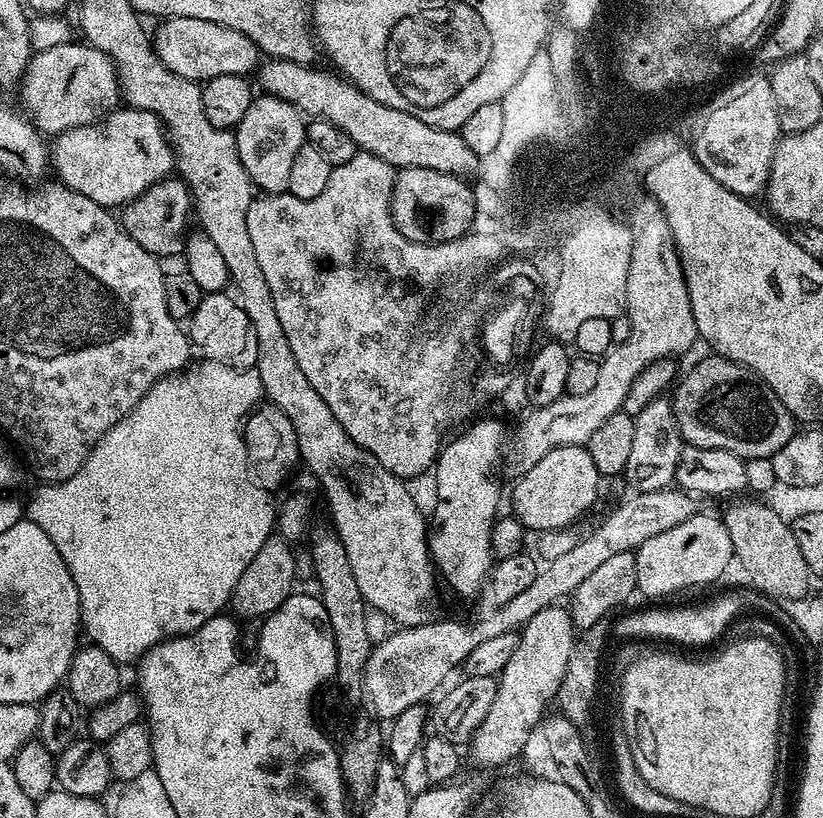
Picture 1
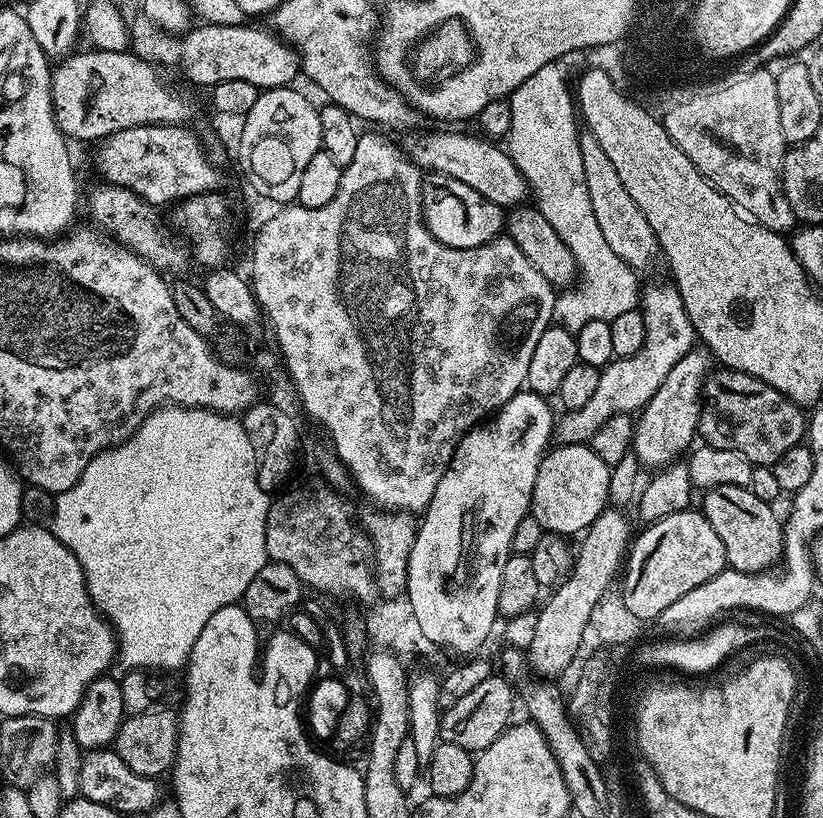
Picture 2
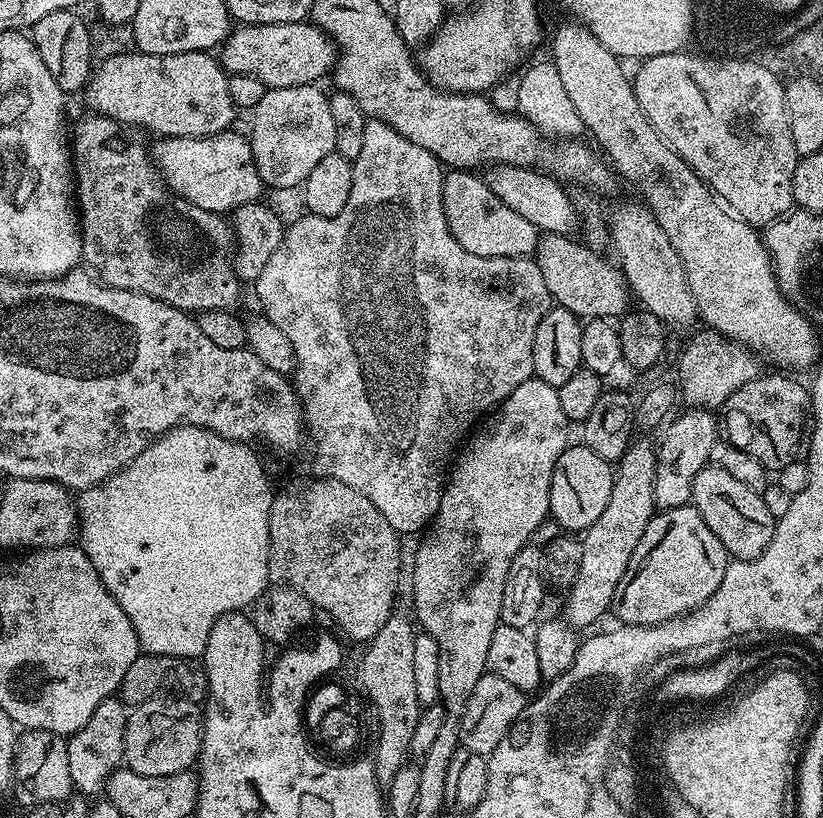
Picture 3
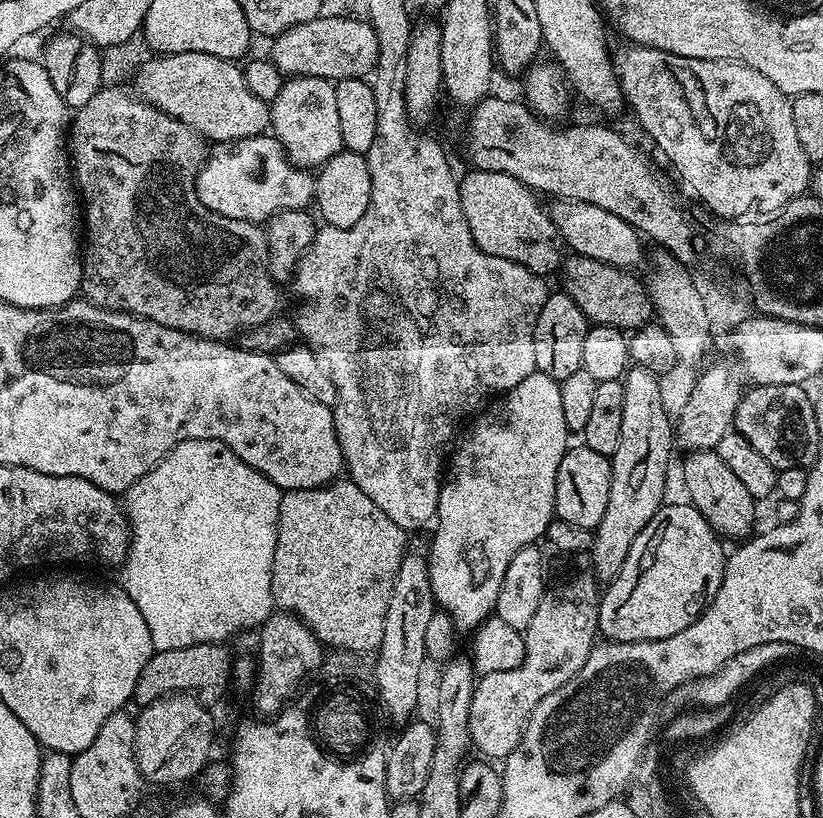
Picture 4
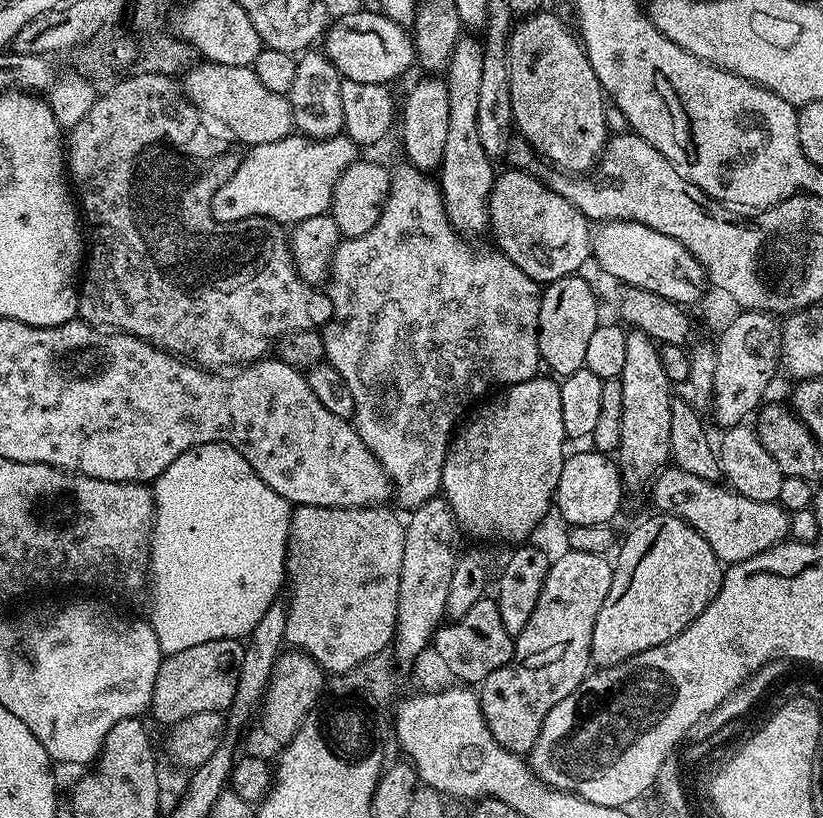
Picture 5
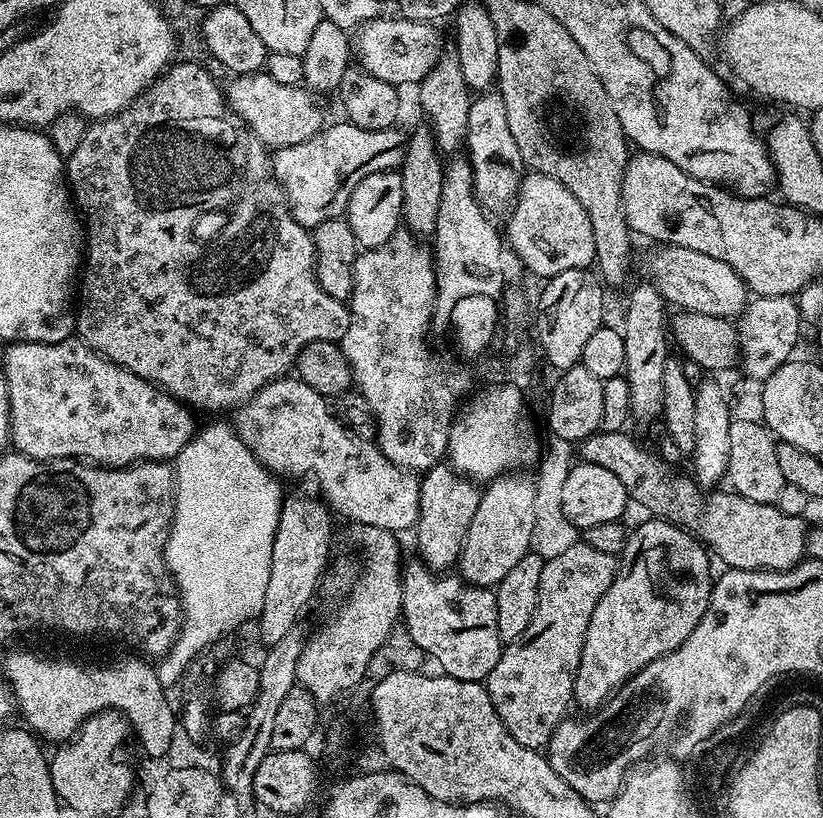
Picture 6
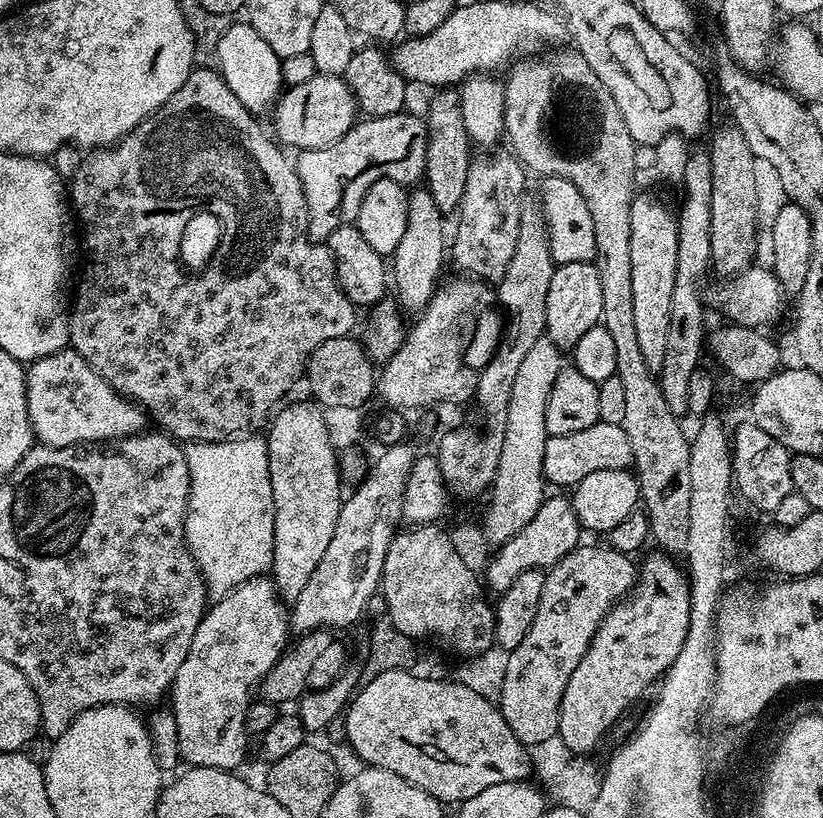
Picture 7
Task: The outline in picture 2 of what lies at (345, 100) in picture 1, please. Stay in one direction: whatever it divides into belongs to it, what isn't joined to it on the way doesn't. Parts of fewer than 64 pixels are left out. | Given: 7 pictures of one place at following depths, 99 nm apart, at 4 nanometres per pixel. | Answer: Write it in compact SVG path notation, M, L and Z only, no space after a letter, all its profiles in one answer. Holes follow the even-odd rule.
M416 130L402 140L402 147L408 157L425 173L440 172L458 182L466 182L470 190L478 190L484 200L499 204L505 210L511 210L529 199L530 191L518 166L508 152L499 143L479 135L466 136L460 132L424 132Z

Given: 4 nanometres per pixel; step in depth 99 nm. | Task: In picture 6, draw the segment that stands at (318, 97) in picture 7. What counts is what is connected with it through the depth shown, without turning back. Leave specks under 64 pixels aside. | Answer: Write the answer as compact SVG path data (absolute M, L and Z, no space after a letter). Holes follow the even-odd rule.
M263 70L236 74L231 79L233 80L226 84L228 107L240 115L242 122L269 149L306 142L306 138L325 127L326 119L320 113L320 104L316 101L319 99L307 87L299 84L282 86L282 82L274 82L274 78L270 78L270 74Z

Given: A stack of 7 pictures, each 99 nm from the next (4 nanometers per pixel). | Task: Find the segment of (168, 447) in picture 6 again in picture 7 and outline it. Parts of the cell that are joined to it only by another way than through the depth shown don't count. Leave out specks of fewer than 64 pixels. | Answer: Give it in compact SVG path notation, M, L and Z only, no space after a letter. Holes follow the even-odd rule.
M71 346L31 361L24 381L32 434L43 447L65 448L71 444L121 440L123 436L145 431L144 409L119 396Z

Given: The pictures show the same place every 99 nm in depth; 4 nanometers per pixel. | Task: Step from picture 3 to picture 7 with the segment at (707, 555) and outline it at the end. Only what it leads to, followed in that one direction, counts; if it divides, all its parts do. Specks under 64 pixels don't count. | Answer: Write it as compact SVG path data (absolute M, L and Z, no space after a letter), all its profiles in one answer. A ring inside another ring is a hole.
M656 550L638 568L636 584L631 592L604 615L582 662L570 674L566 690L562 694L562 706L558 718L559 734L573 754L592 754L600 739L620 720L620 715L651 686L663 677L668 667L678 658L678 650L686 642L686 630L690 626L690 586L685 569L675 564L671 555Z

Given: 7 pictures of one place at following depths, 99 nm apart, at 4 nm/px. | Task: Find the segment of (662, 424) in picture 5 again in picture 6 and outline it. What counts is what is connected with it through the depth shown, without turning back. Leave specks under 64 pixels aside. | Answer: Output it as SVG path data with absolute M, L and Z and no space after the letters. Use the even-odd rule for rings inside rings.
M643 282L628 296L622 331L626 342L626 362L622 373L630 386L632 420L656 420L662 416L662 373L670 355L670 336L666 331L666 302L651 282Z

